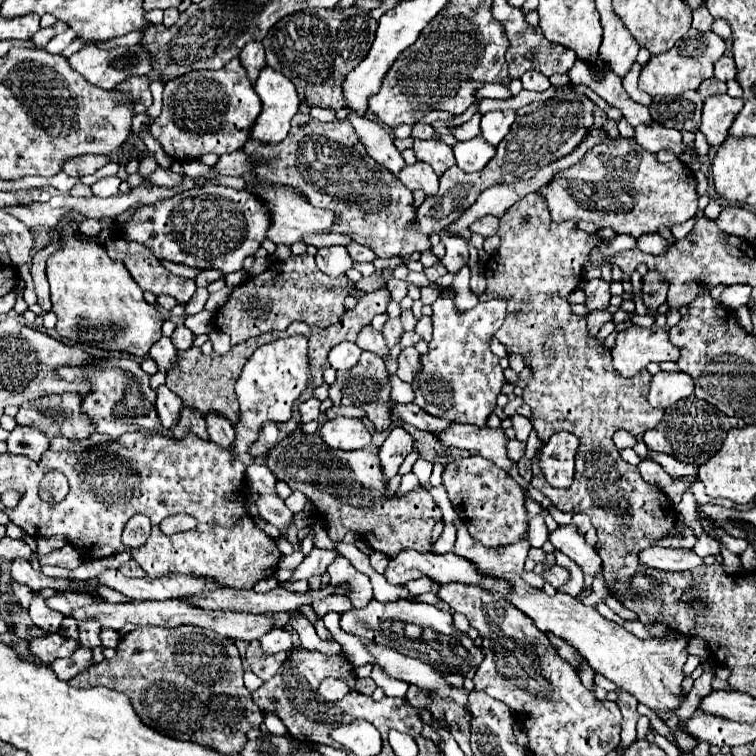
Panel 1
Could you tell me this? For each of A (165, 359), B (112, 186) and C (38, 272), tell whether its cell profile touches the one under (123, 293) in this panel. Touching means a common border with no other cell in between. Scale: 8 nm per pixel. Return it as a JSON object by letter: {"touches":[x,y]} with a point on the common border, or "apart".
{"A":{"touches":[152,344]},"B":"apart","C":{"touches":[46,275]}}

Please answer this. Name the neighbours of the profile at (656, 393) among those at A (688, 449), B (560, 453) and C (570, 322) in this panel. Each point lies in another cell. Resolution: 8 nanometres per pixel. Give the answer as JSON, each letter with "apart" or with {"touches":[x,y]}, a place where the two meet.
{"A":{"touches":[678,401]},"B":"apart","C":{"touches":[647,396]}}

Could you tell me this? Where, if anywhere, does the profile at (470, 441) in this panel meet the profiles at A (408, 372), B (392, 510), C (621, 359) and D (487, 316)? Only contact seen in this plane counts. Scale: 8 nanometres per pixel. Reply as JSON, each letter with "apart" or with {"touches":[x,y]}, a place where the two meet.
{"A":"apart","B":"apart","C":"apart","D":{"touches":[468,424]}}

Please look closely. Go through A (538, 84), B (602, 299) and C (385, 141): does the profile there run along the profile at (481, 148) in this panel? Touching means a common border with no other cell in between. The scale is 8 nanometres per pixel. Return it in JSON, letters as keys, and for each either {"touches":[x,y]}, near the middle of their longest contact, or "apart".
{"A":"apart","B":"apart","C":"apart"}

